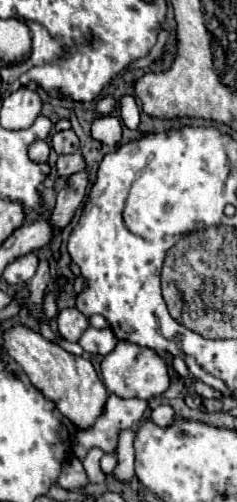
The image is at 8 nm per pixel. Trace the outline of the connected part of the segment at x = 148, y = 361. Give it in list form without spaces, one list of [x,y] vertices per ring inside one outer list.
[[[119,341],[115,351],[103,357],[101,361],[101,379],[109,393],[115,393],[117,397],[137,397],[137,399],[151,399],[159,397],[167,391],[171,379],[167,373],[167,365],[163,357],[159,357],[155,351],[147,347],[139,347],[127,341]]]

